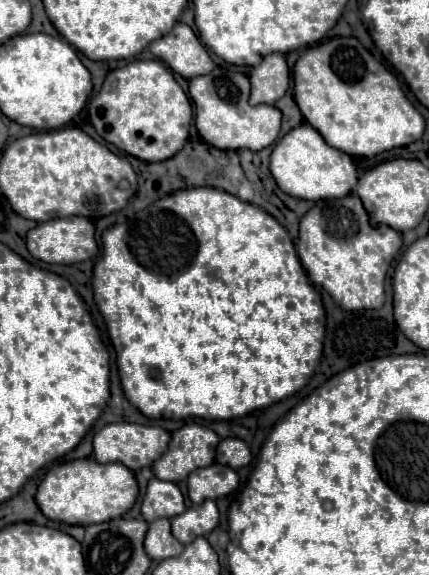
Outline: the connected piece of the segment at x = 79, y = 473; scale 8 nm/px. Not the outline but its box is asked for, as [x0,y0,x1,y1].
[36,458,138,526]

